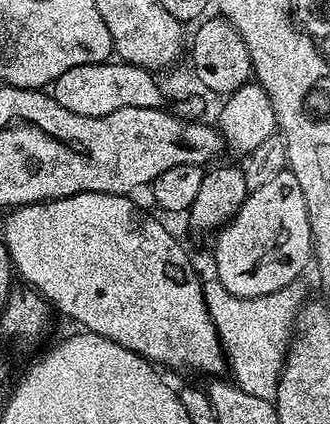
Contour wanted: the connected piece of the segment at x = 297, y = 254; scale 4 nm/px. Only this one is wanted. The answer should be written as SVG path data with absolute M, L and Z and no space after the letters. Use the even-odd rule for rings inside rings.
M289 171L277 175L277 179L265 183L261 187L250 190L245 203L235 212L232 220L218 230L215 241L215 273L214 276L234 296L255 297L269 295L273 291L281 291L286 285L294 285L300 280L303 268L308 268L313 257L311 248L311 228L309 227L309 211L305 207L305 194L301 191L301 183Z

